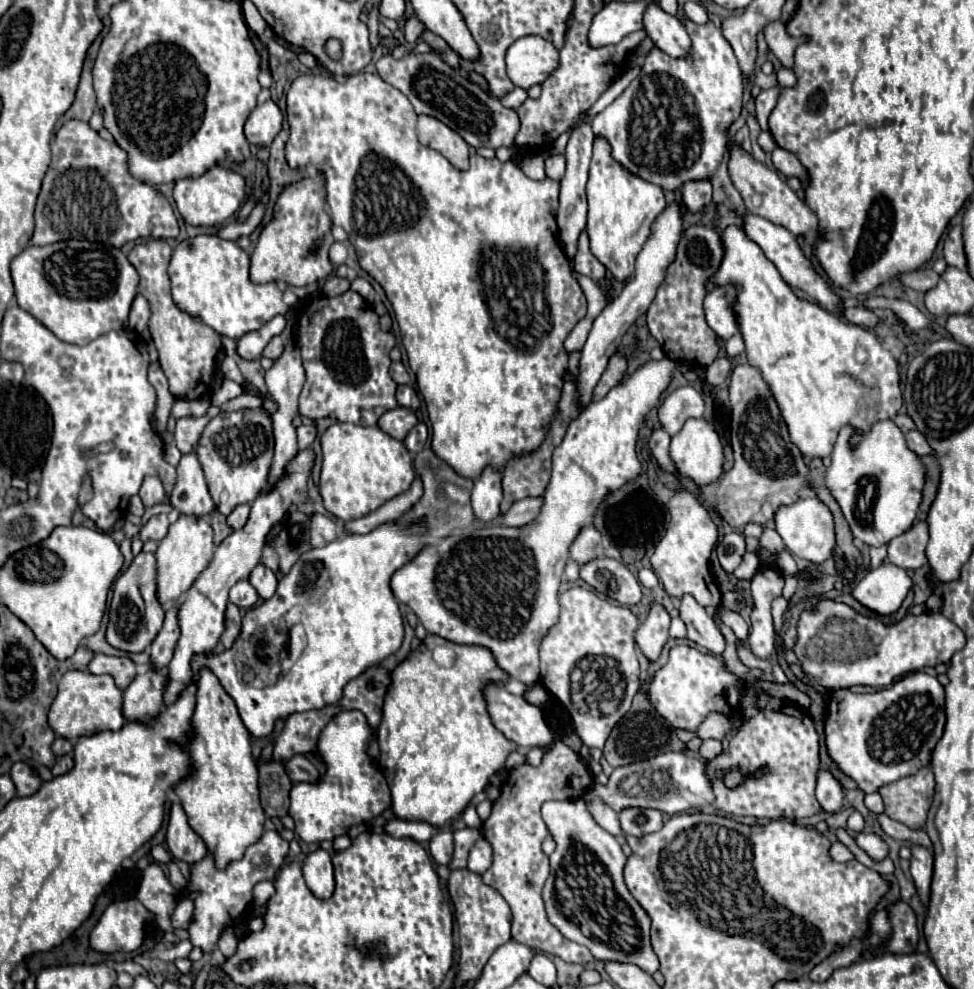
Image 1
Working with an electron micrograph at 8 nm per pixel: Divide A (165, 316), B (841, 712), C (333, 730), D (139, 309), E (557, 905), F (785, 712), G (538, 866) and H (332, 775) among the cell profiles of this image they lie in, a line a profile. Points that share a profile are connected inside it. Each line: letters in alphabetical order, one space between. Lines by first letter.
A
B
C H
D
E
F
G

